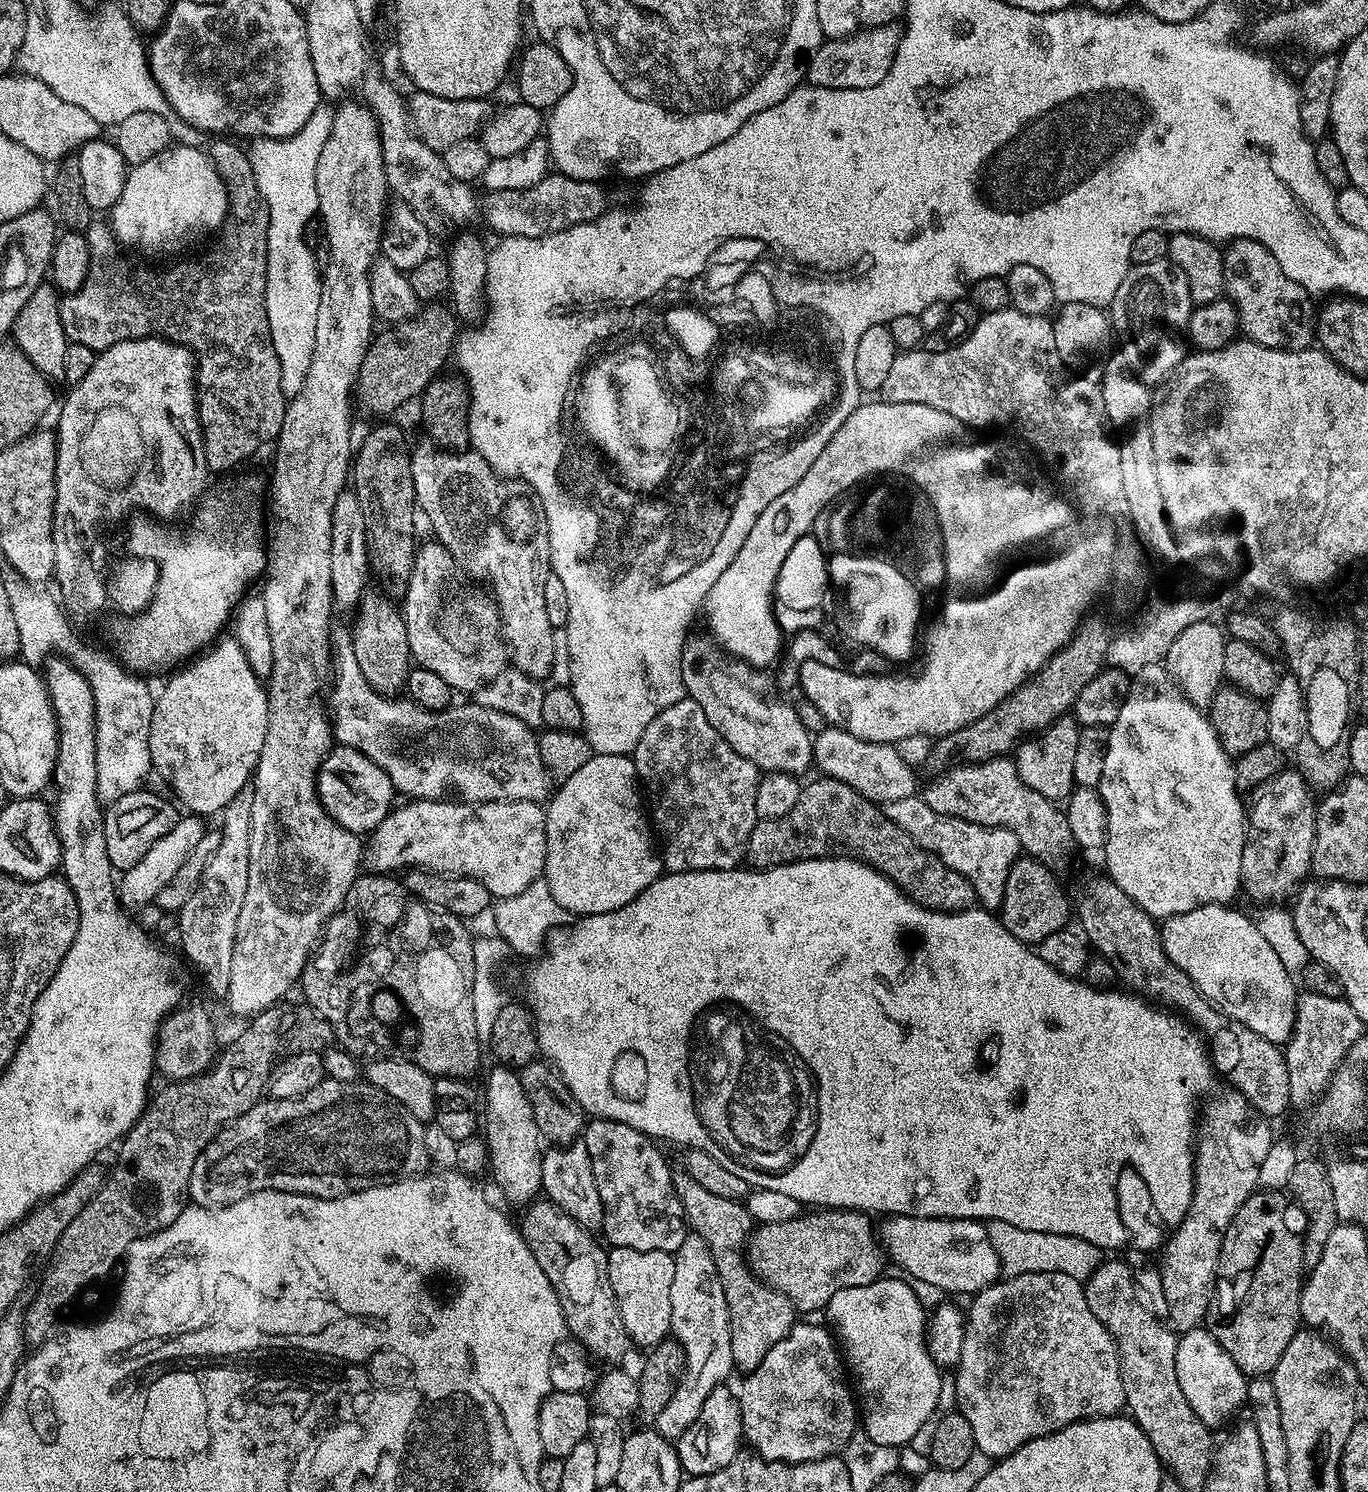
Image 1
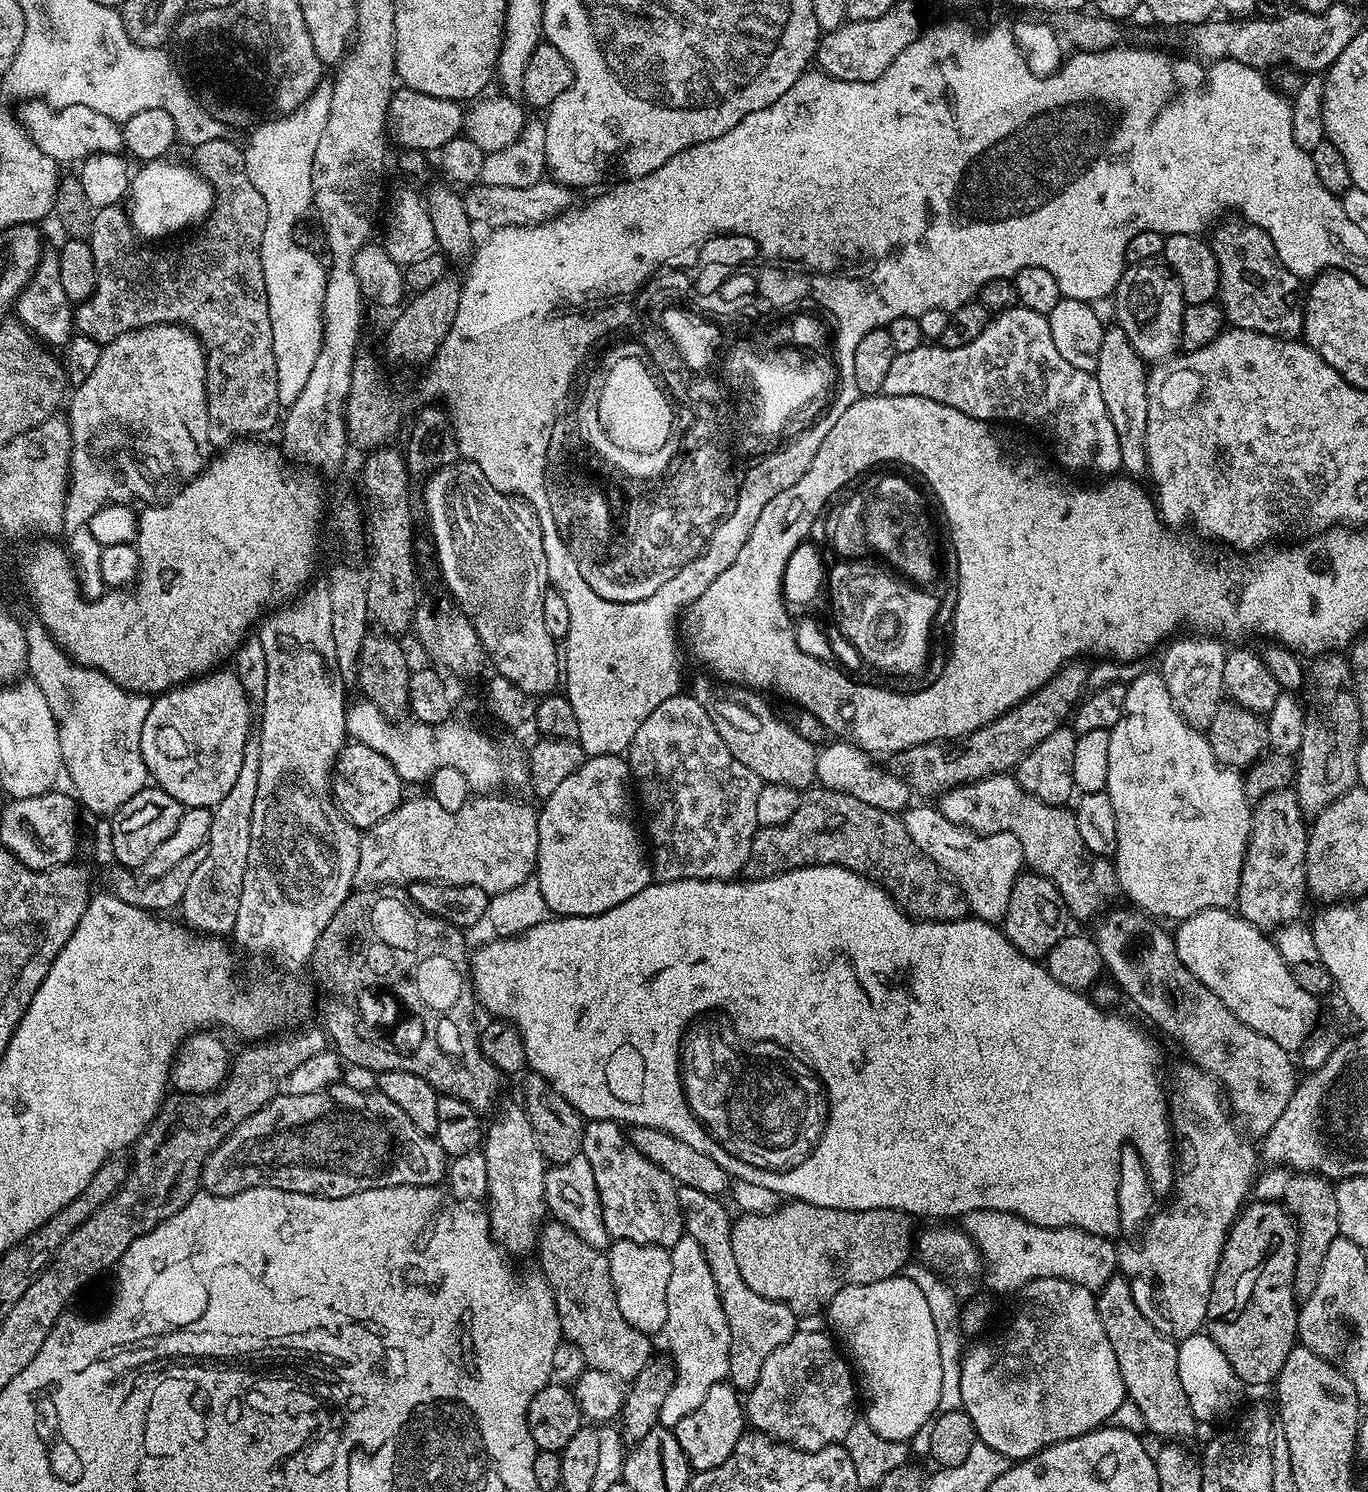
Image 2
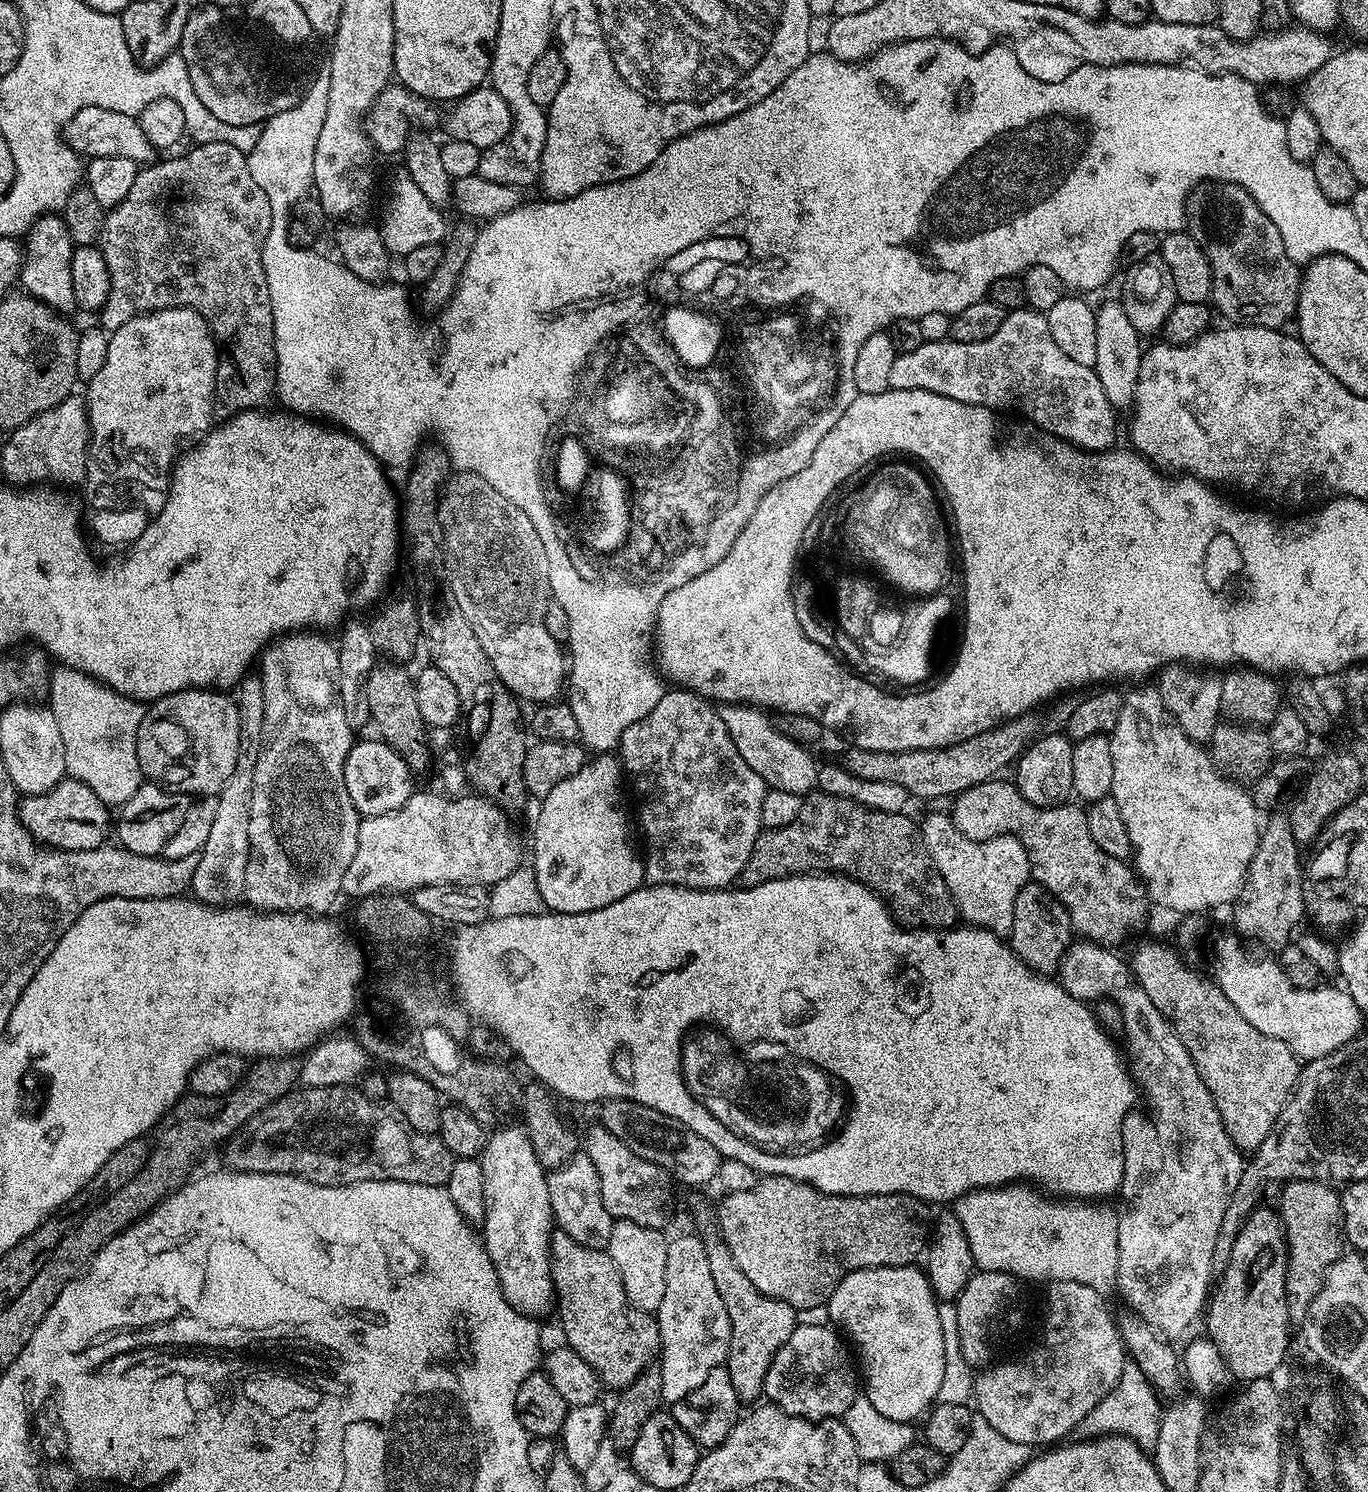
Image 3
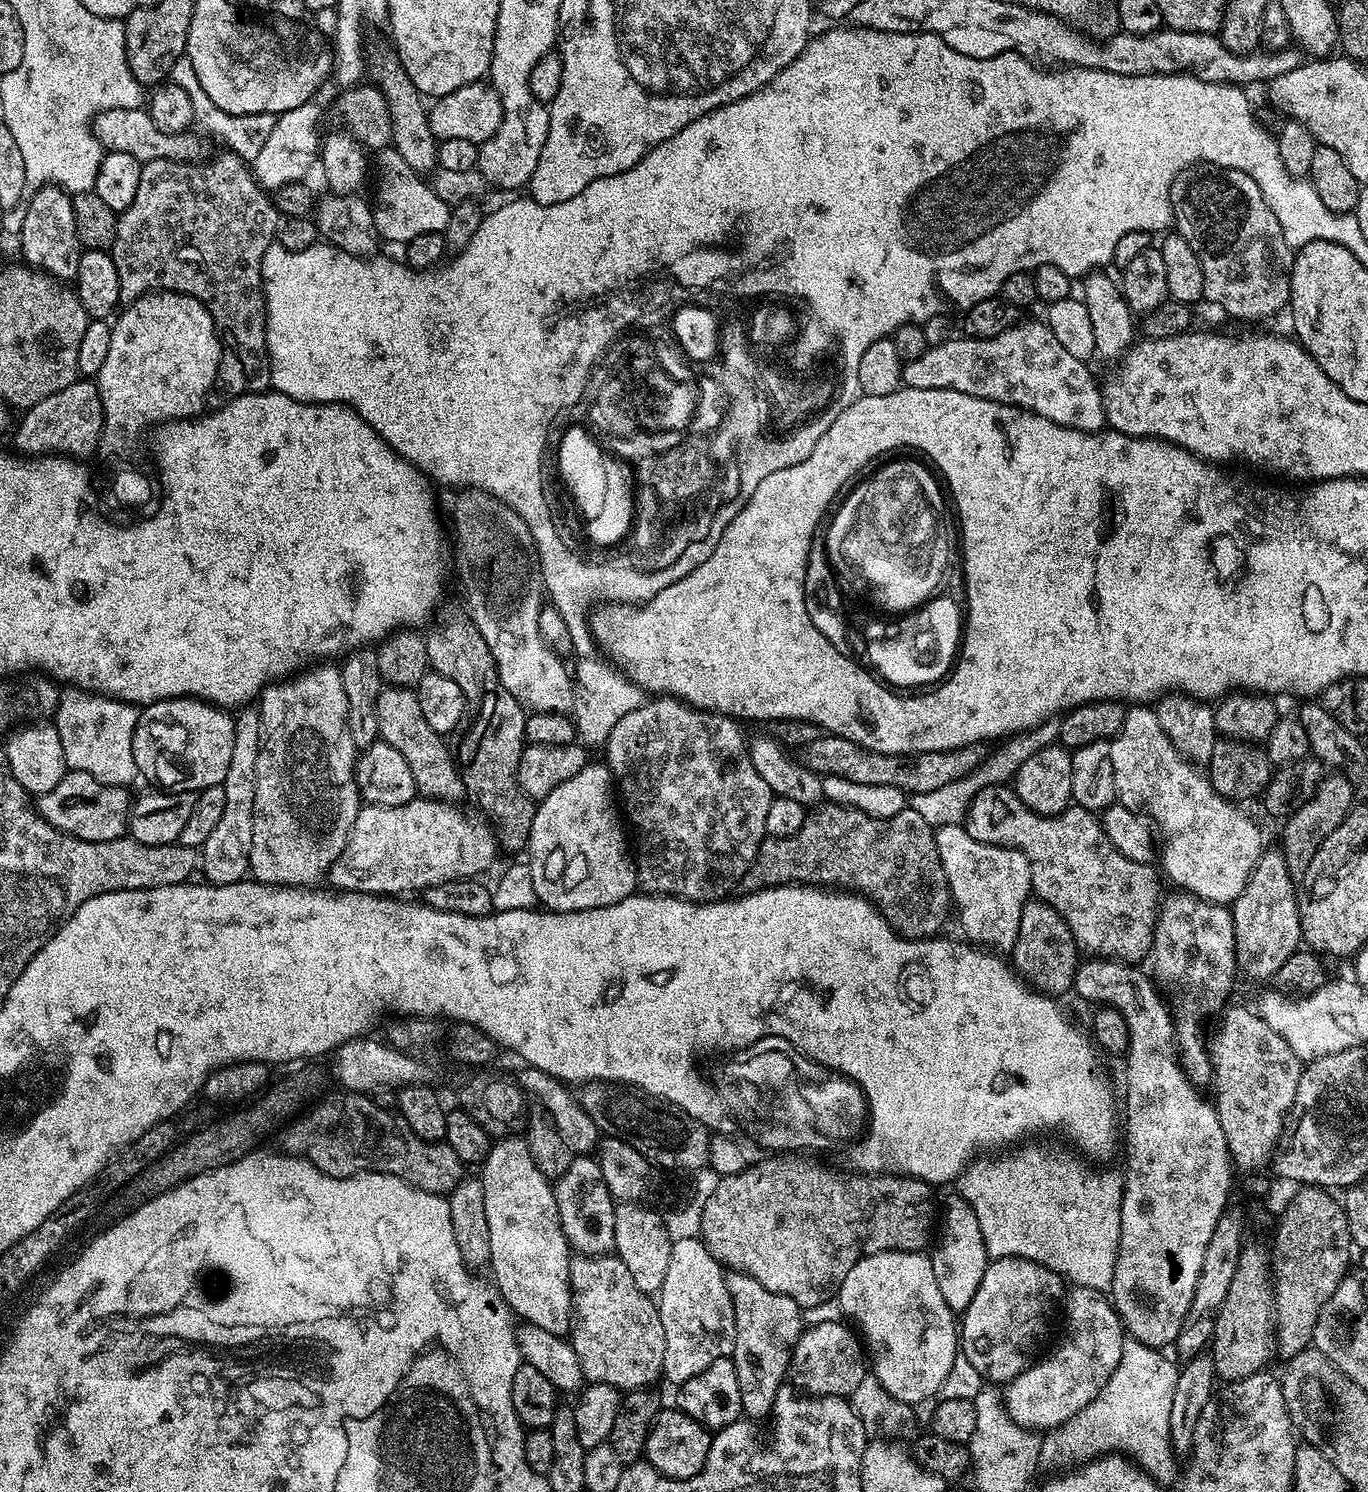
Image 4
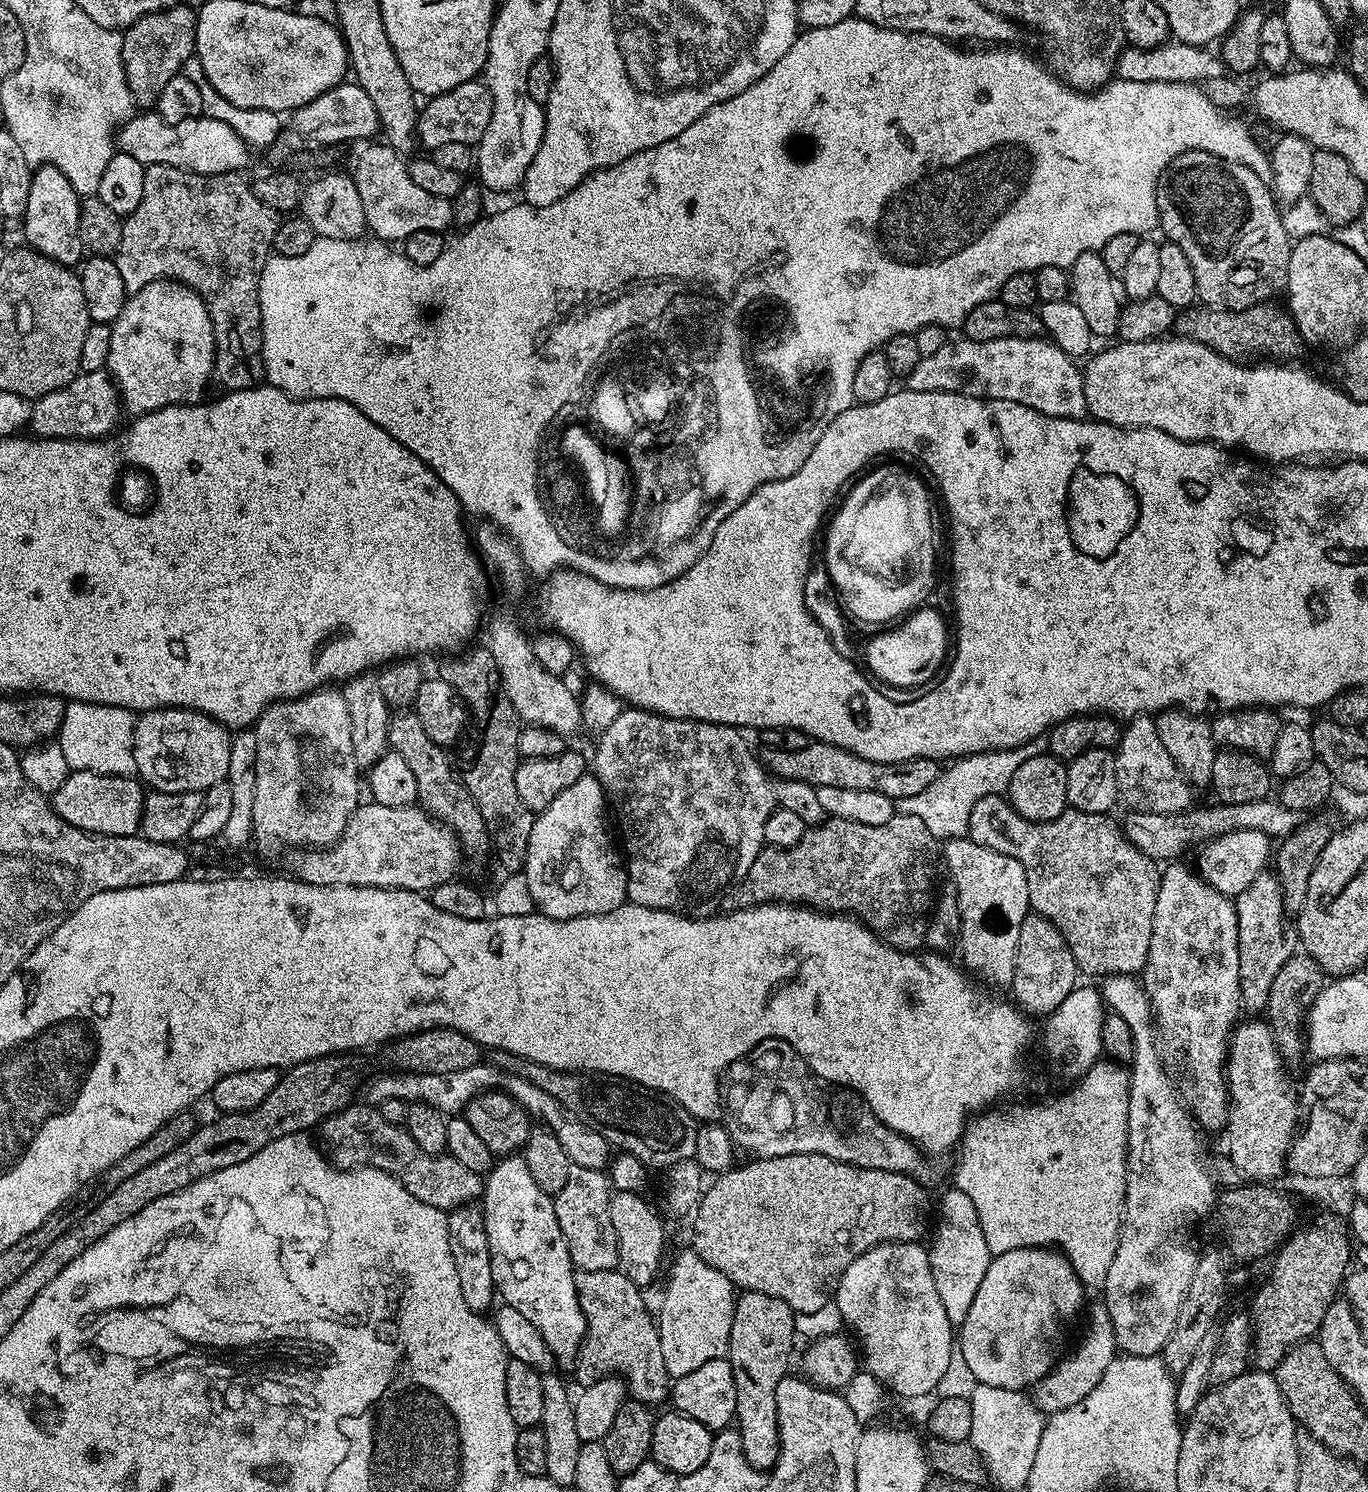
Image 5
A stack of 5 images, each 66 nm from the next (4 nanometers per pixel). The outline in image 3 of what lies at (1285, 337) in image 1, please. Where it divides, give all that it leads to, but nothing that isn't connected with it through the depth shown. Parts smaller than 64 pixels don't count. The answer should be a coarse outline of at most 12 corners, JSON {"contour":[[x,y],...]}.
{"contour":[[1236,184],[1193,191],[1186,231],[1233,325],[1285,327],[1301,269]]}

